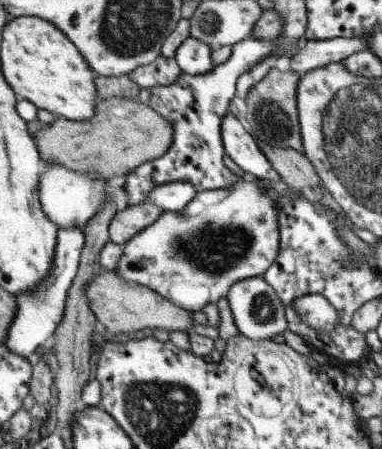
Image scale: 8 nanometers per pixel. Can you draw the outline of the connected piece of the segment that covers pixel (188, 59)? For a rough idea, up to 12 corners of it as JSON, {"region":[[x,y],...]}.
{"region":[[192,35],[177,48],[182,72],[205,74],[215,68],[208,43]]}

